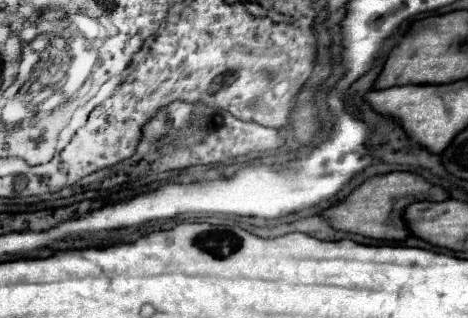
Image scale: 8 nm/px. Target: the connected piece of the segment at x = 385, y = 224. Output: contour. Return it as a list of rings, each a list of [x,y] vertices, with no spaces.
[[[384,173],[366,179],[360,183],[346,199],[334,203],[332,207],[320,211],[320,217],[328,221],[330,227],[336,231],[356,233],[370,239],[382,239],[382,241],[402,241],[410,235],[402,221],[402,209],[414,201],[444,201],[448,199],[448,193],[442,187],[426,183],[422,177],[414,173]]]

